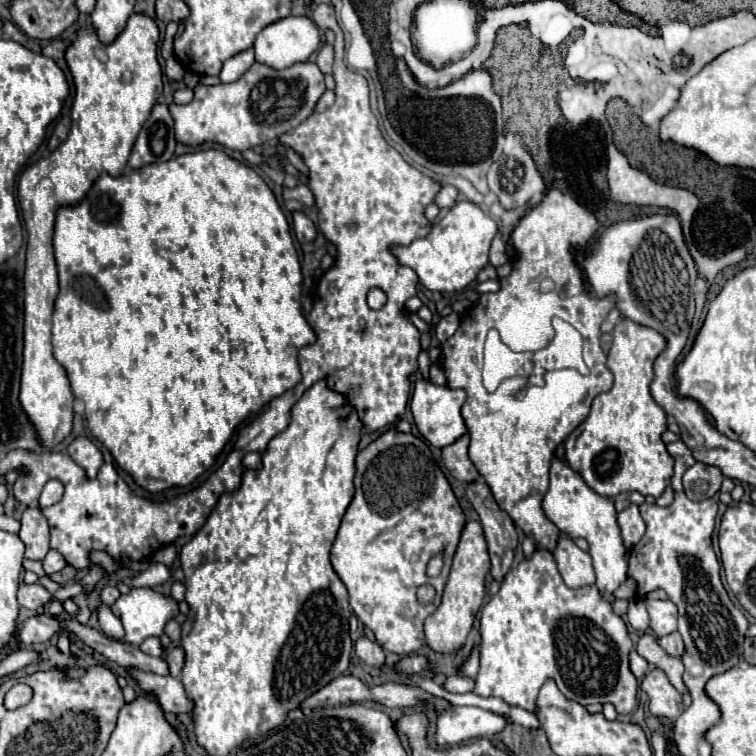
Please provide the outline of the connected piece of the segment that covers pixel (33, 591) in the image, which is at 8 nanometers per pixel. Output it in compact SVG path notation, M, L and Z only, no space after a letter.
M21 584L19 592L17 592L17 600L21 606L25 606L29 610L41 610L51 600L51 594L41 584L31 584L31 586Z

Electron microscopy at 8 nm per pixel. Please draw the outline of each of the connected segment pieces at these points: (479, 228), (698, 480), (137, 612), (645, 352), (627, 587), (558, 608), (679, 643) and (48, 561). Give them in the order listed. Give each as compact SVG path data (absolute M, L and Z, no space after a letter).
M457 202L435 226L433 230L425 236L425 238L419 238L419 240L413 240L409 246L400 247L393 246L391 251L399 260L401 266L407 266L411 270L415 270L419 282L429 288L429 290L437 290L437 292L457 292L457 290L463 290L467 284L471 284L477 276L477 272L481 268L485 268L489 264L489 246L491 246L491 240L495 238L497 234L497 222L487 216L477 204L473 202Z
M697 462L691 468L687 468L687 472L683 474L685 494L691 500L711 498L711 496L715 496L719 492L721 480L723 480L723 474L719 472L719 468Z
M131 588L129 594L119 596L119 600L111 606L113 614L121 620L125 628L125 642L139 646L149 636L161 636L165 630L165 624L179 614L179 606L171 596L165 596L153 588Z
M623 318L615 330L613 330L613 346L607 356L607 368L615 376L615 384L609 392L599 394L593 400L591 412L587 420L571 432L571 436L565 440L565 460L569 468L573 468L577 474L583 476L585 484L597 492L599 496L613 498L621 492L641 492L643 496L653 496L659 498L665 488L671 486L671 476L673 476L673 458L669 456L661 434L667 430L667 418L661 406L657 406L651 398L649 384L653 380L653 360L663 352L665 348L665 338L647 326L639 326L633 320Z
M627 578L615 592L615 596L619 596L621 600L631 600L635 596L635 580Z
M537 550L529 560L523 560L519 562L515 568L511 568L507 572L507 576L503 578L503 584L499 588L499 592L485 604L485 608L481 610L481 626L479 626L479 632L481 632L481 646L479 646L479 652L481 652L481 668L479 668L479 674L475 678L475 694L479 696L497 696L501 698L505 704L509 706L519 706L519 708L525 708L529 712L535 712L537 710L537 692L539 688L547 682L547 680L553 680L557 684L557 688L561 690L561 694L567 698L567 700L573 700L581 706L589 706L589 704L613 704L615 710L619 714L629 714L633 712L633 708L637 706L637 678L631 674L629 670L629 652L633 648L633 642L629 638L629 632L627 632L627 626L623 622L621 616L617 616L613 612L613 606L603 600L603 596L599 594L599 590L595 586L583 586L583 588L567 588L559 570L557 570L557 564L555 564L555 558L551 552L547 550Z
M671 632L671 636L663 636L659 638L659 644L667 650L667 654L671 656L683 656L685 652L685 646L683 646L683 640L679 636L679 632Z
M49 550L47 552L47 556L43 558L43 568L45 568L45 572L47 574L53 574L53 572L59 572L59 570L63 570L67 566L67 562L63 560L63 556L59 554L59 552L55 552L55 550Z

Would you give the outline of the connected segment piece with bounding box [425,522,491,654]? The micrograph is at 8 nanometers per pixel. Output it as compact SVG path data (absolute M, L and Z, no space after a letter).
M467 522L463 528L463 534L461 534L455 558L453 558L451 574L445 584L441 604L435 610L435 614L431 614L425 620L425 636L427 636L427 644L431 650L451 654L451 652L457 652L465 644L467 634L475 622L475 614L479 612L479 608L483 604L485 576L487 576L489 568L491 568L491 564L489 564L489 554L487 554L487 542L485 542L481 524Z

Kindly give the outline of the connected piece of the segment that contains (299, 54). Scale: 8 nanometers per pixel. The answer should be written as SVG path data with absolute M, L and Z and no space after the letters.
M289 16L263 28L255 40L255 60L269 68L289 68L319 50L317 26L301 16Z

